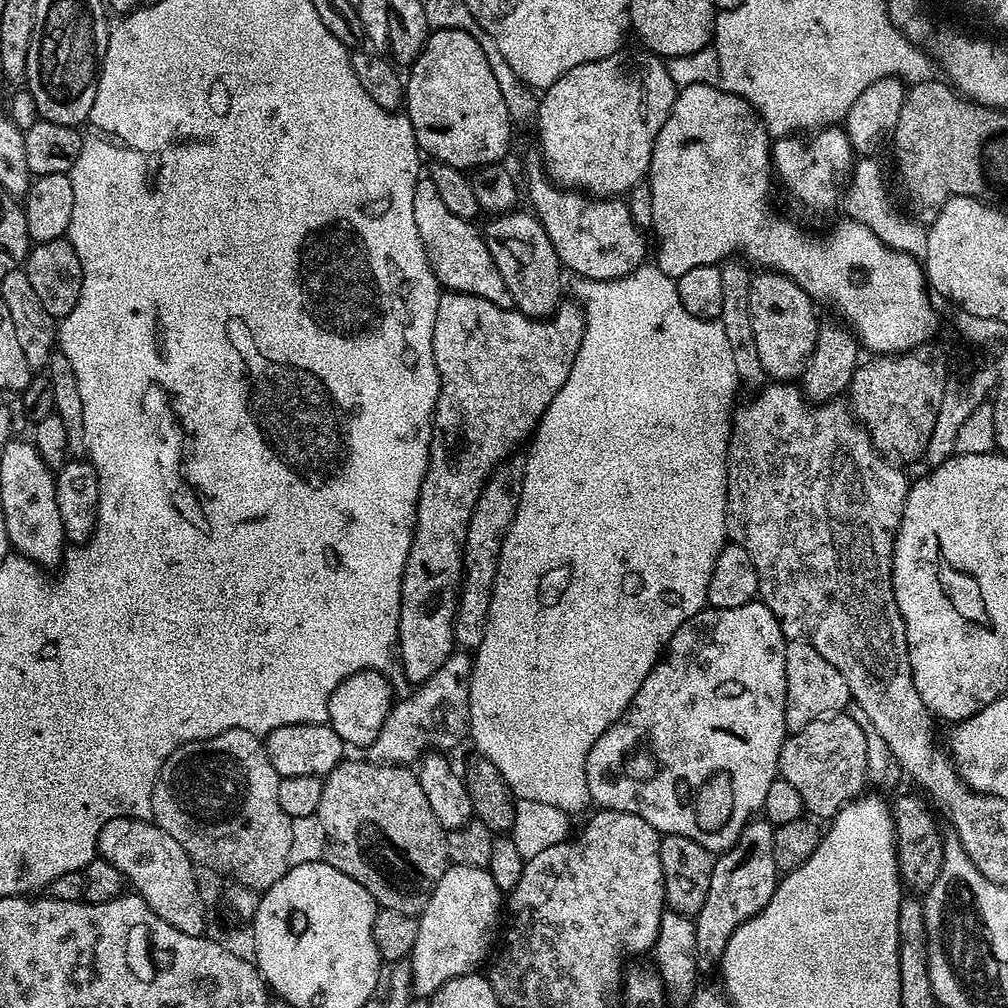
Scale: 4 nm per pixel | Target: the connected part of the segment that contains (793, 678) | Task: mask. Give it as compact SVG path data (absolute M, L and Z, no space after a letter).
M788 640L786 643L786 726L789 733L810 726L810 722L821 716L840 714L850 704L846 678L812 644L801 640Z

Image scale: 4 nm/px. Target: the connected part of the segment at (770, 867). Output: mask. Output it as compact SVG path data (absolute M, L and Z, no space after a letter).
M753 818L740 832L734 846L715 857L710 874L710 891L702 910L694 918L696 921L696 947L719 958L726 950L726 942L742 921L755 912L760 912L776 893L778 869L774 862L773 825L763 818Z

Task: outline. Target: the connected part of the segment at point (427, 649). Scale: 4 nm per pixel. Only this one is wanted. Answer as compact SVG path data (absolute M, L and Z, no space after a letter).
M445 291L438 302L438 312L434 314L434 362L440 375L440 393L436 399L436 409L432 415L432 441L428 447L428 467L424 470L422 486L418 494L416 503L416 529L412 535L412 545L410 554L406 558L404 573L400 579L400 617L398 618L398 630L396 631L396 642L398 645L398 664L404 671L406 679L412 683L412 686L419 686L450 658L456 648L456 639L454 638L454 618L456 617L456 603L460 597L460 583L464 577L464 539L466 538L466 526L470 514L474 510L474 502L478 502L478 494L482 486L488 480L489 474L494 469L503 464L509 456L517 451L520 443L531 437L540 424L542 414L546 414L546 406L554 402L554 394L562 390L562 382L570 374L570 366L574 358L578 358L578 350L582 346L582 334L584 333L584 309L575 302L561 303L558 309L547 319L536 319L526 317L512 308L499 308L494 306L494 302L486 302L486 298L478 298L470 294L461 292Z

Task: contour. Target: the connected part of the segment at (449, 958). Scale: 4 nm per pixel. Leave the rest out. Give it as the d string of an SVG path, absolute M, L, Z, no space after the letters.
M451 863L434 888L430 902L418 916L419 928L412 947L410 963L412 966L413 991L423 998L430 998L446 982L454 977L471 975L480 962L489 955L489 948L498 932L498 912L502 910L502 893L488 870L480 867L462 866Z

